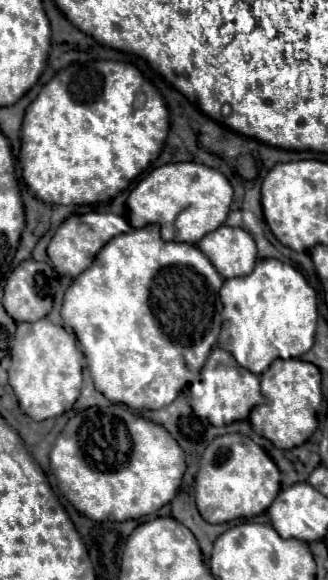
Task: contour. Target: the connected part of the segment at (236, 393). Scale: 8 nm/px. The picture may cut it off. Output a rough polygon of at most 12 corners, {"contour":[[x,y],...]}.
{"contour":[[214,348],[190,386],[196,416],[246,420],[260,380]]}

